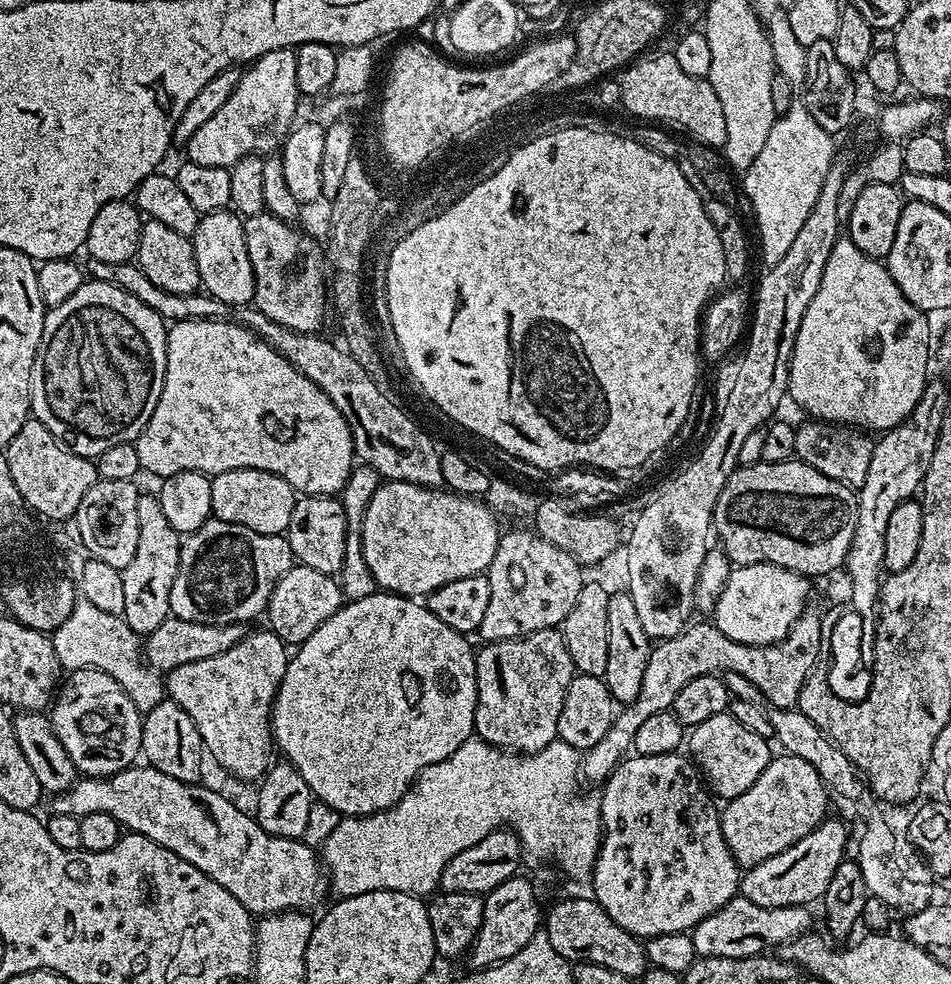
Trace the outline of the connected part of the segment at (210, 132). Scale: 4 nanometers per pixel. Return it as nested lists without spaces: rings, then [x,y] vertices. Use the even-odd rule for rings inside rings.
[[[281,48],[279,52],[267,52],[258,57],[256,61],[241,75],[238,86],[230,98],[222,105],[222,110],[209,118],[202,127],[190,138],[186,146],[187,159],[198,166],[222,166],[231,169],[242,158],[257,154],[272,154],[288,139],[289,132],[293,131],[297,123],[296,107],[302,103],[298,90],[297,63],[295,48]]]

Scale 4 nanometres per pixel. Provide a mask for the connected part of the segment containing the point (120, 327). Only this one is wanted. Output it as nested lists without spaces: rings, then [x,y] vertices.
[[[89,279],[71,298],[66,298],[62,306],[47,309],[42,326],[42,338],[36,351],[32,371],[31,415],[43,422],[46,430],[50,430],[50,434],[54,434],[64,447],[79,456],[95,458],[102,454],[102,450],[110,450],[110,446],[133,443],[150,422],[150,414],[154,414],[154,406],[158,406],[158,398],[162,398],[162,382],[166,374],[166,354],[168,353],[168,329],[169,325],[165,320],[157,312],[150,310],[150,306],[138,302],[134,294],[126,294],[126,290],[101,280]]]

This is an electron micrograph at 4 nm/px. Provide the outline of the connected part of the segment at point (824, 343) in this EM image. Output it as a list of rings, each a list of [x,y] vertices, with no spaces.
[[[847,238],[837,239],[834,250],[830,250],[830,258],[826,258],[826,270],[822,270],[822,282],[818,286],[818,294],[806,306],[806,314],[802,318],[802,326],[798,326],[798,338],[794,338],[794,350],[792,351],[792,361],[788,371],[788,391],[787,395],[793,400],[802,411],[808,412],[809,417],[818,420],[831,420],[834,424],[846,424],[861,430],[887,430],[896,424],[901,424],[904,419],[918,406],[918,402],[924,393],[924,385],[929,383],[928,376],[928,343],[932,340],[932,332],[928,329],[929,317],[915,308],[898,290],[894,278],[888,273],[887,267],[873,256],[862,254],[858,246]]]

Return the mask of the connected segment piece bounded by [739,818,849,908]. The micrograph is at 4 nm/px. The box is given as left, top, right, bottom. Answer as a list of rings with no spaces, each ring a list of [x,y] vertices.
[[[824,819],[806,838],[798,838],[794,846],[758,862],[758,866],[747,869],[740,878],[739,895],[746,897],[754,906],[763,908],[799,908],[812,906],[812,903],[823,901],[830,886],[830,878],[846,859],[849,825],[843,819]]]

